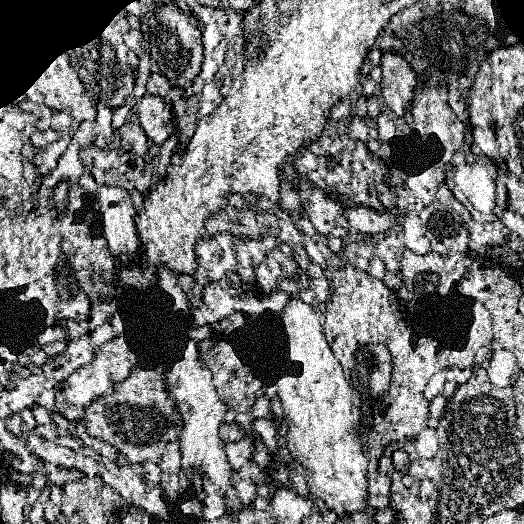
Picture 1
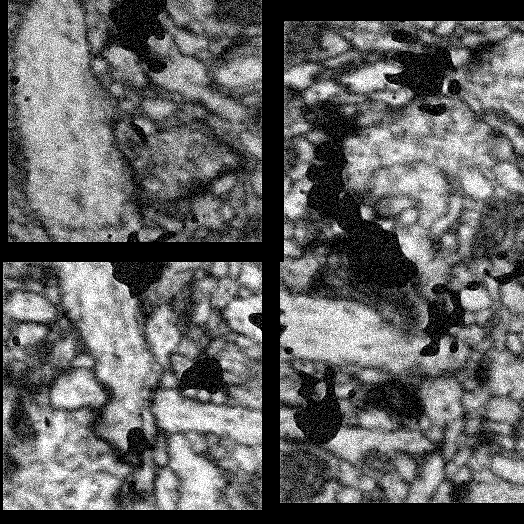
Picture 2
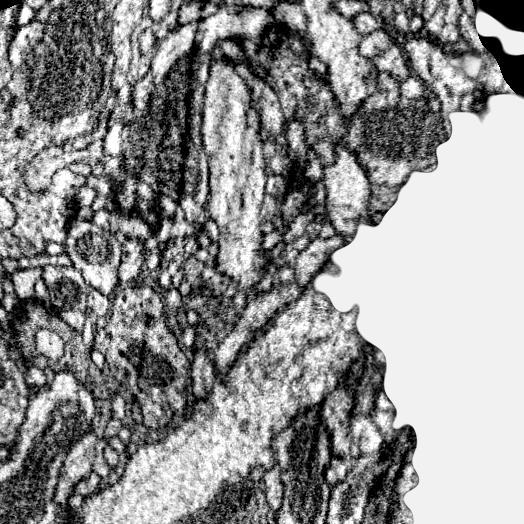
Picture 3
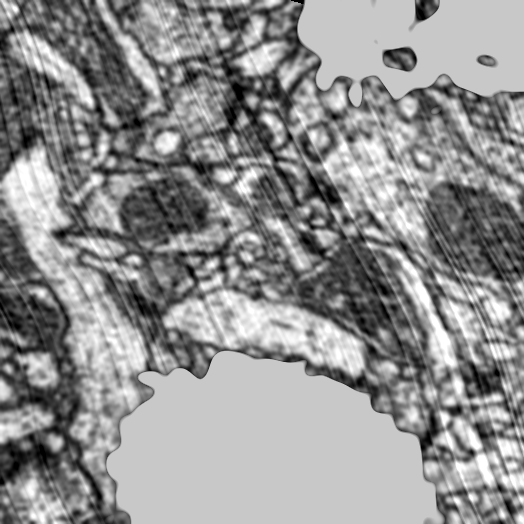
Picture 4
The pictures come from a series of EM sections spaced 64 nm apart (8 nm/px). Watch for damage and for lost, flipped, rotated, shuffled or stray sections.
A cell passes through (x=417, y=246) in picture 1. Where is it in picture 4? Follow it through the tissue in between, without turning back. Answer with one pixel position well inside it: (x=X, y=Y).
(x=223, y=175)

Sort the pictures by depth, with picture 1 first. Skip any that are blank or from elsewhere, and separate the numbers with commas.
1, 2, 3, 4

